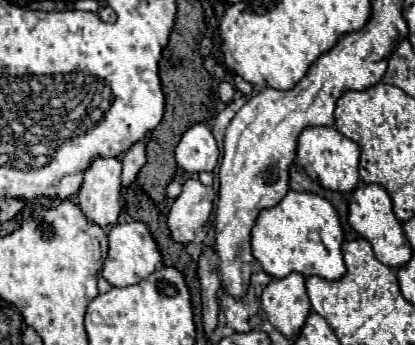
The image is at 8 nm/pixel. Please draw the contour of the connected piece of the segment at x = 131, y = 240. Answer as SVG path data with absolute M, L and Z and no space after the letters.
M133 221L133 223L117 223L111 227L109 235L109 253L107 259L99 271L99 275L111 285L111 287L127 287L135 285L141 279L149 277L159 265L161 265L161 255L157 249L157 243L153 241L149 229L145 223Z

